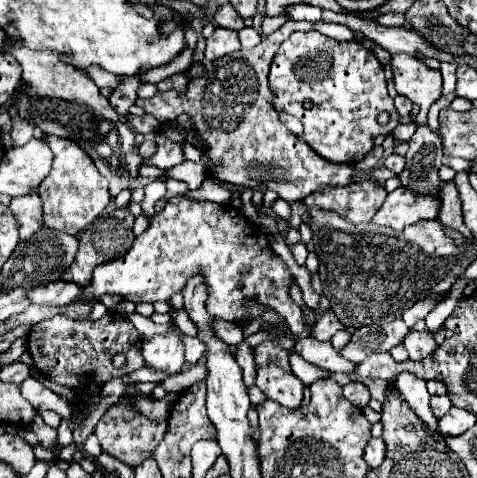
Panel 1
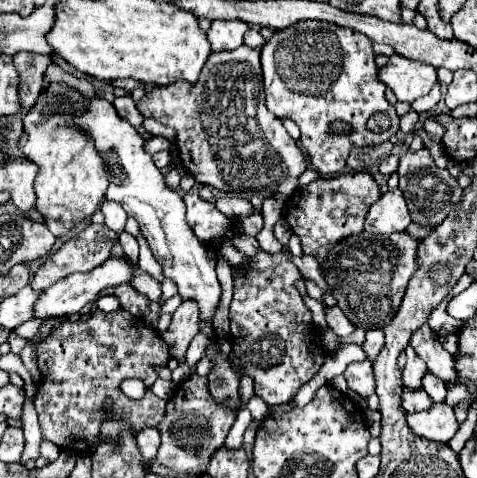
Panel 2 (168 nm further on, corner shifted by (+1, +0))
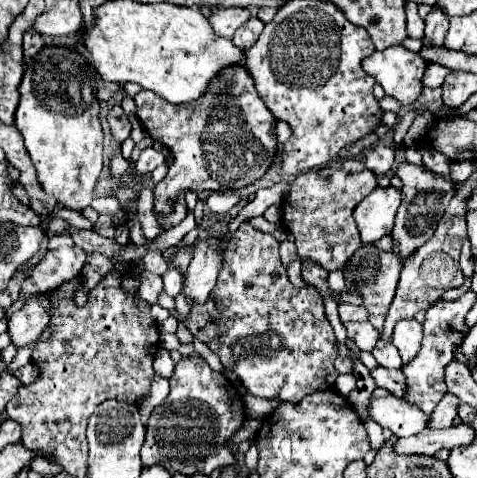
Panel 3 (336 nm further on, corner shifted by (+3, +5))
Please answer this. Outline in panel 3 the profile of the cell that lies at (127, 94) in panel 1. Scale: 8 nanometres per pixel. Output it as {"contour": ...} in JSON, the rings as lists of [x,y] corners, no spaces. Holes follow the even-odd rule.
{"contour":[[[112,107],[108,113],[108,123],[110,123],[110,131],[114,137],[114,143],[122,145],[128,137],[130,137],[130,121],[126,117],[126,113],[122,111],[122,107]]]}

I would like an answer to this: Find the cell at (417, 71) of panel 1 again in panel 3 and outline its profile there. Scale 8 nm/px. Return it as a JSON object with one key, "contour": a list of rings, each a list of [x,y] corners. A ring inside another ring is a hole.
{"contour":[[[392,45],[386,51],[374,51],[362,61],[362,69],[382,85],[386,95],[398,99],[402,105],[412,105],[422,93],[422,75],[426,71],[426,63],[418,53],[412,53],[402,45]]]}

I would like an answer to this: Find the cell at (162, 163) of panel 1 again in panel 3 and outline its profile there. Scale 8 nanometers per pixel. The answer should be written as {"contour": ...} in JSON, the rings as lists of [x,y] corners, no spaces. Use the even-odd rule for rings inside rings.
{"contour":[[[146,147],[146,149],[142,149],[142,153],[140,153],[138,161],[136,161],[136,171],[140,171],[142,175],[148,175],[162,163],[164,163],[162,151],[156,151],[154,147]]]}

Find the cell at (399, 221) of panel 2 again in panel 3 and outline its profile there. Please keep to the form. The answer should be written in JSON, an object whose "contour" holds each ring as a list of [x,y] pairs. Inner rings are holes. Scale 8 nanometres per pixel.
{"contour":[[[392,185],[382,189],[382,187],[376,187],[368,197],[364,197],[356,209],[354,209],[354,221],[358,225],[358,231],[360,231],[360,237],[364,243],[374,243],[382,237],[386,237],[390,231],[392,231],[392,223],[394,223],[394,217],[396,217],[396,209],[400,207],[400,191],[394,189]]]}

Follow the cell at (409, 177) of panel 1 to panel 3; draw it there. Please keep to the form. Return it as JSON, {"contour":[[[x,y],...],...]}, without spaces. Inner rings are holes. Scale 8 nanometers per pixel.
{"contour":[[[408,161],[398,165],[396,175],[404,181],[404,189],[402,189],[402,203],[396,213],[396,223],[394,223],[390,237],[394,241],[392,251],[404,261],[434,235],[436,221],[448,207],[450,199],[454,197],[454,189],[452,189],[452,183],[448,183],[440,175],[436,175],[432,171],[424,171]]]}

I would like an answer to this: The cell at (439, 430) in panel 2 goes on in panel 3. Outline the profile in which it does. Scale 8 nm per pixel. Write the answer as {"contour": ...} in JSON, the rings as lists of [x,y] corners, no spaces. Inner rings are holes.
{"contour":[[[386,395],[380,399],[370,397],[366,409],[378,425],[390,429],[396,437],[416,435],[418,431],[426,429],[426,423],[430,419],[430,415],[420,415],[416,407],[408,407],[408,403],[394,395]]]}

